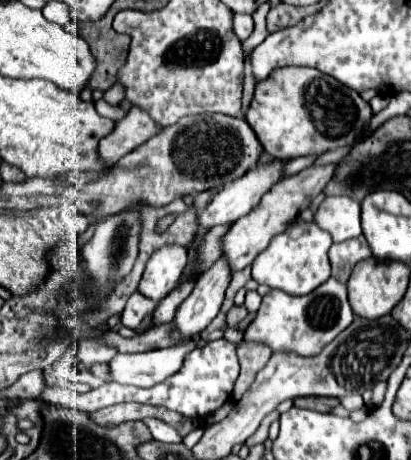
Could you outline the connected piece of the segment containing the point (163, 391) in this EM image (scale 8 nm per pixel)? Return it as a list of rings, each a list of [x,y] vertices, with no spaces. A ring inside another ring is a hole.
[[[217,339],[217,341],[207,343],[201,349],[193,349],[185,357],[185,363],[179,369],[179,373],[175,373],[173,377],[165,379],[163,383],[159,383],[155,387],[139,389],[139,387],[129,387],[129,385],[119,385],[119,383],[105,383],[105,385],[101,385],[101,389],[81,395],[75,409],[89,411],[91,407],[99,409],[99,405],[115,405],[115,403],[135,401],[135,403],[167,407],[167,409],[177,411],[191,419],[203,419],[205,415],[217,411],[231,397],[237,375],[239,375],[239,361],[237,361],[237,353],[235,353],[235,343],[229,343],[227,339]]]

